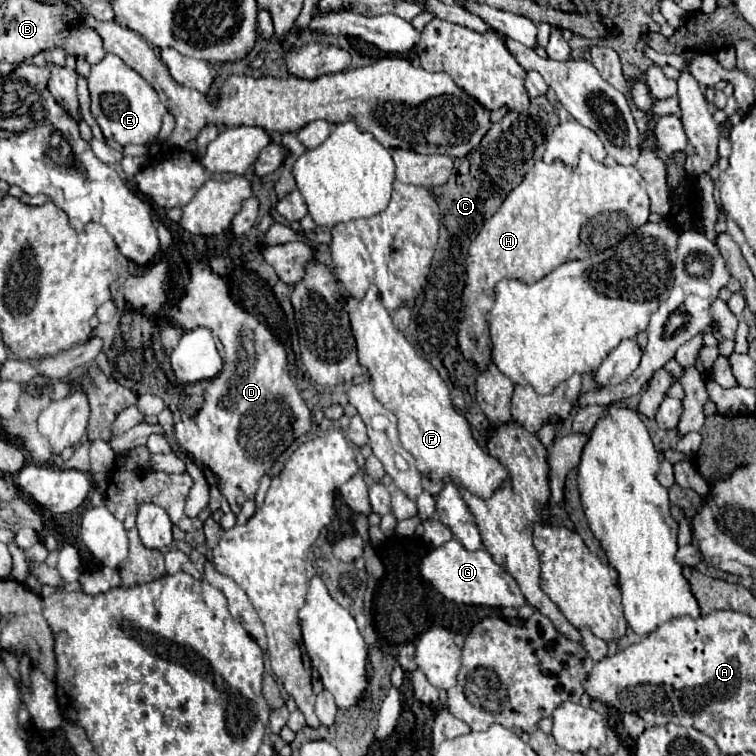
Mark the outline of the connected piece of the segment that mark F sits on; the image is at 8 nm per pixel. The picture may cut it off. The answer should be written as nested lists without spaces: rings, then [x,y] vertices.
[[[370,285],[362,299],[346,297],[344,311],[350,317],[358,361],[368,369],[374,381],[376,399],[398,417],[400,441],[416,459],[418,471],[432,481],[452,477],[458,487],[466,487],[470,493],[488,499],[502,481],[508,479],[506,469],[474,441],[468,421],[452,407],[448,387],[438,371],[420,357],[406,337],[392,325],[376,285]]]

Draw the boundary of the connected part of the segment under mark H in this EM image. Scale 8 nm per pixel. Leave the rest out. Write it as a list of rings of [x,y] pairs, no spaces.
[[[586,153],[580,155],[576,167],[566,167],[560,159],[550,165],[536,161],[524,181],[508,193],[498,213],[484,223],[468,251],[464,313],[458,331],[464,357],[480,369],[490,361],[486,313],[492,309],[494,285],[502,277],[534,283],[566,261],[602,253],[648,221],[648,205],[646,181],[632,165],[606,167]]]

